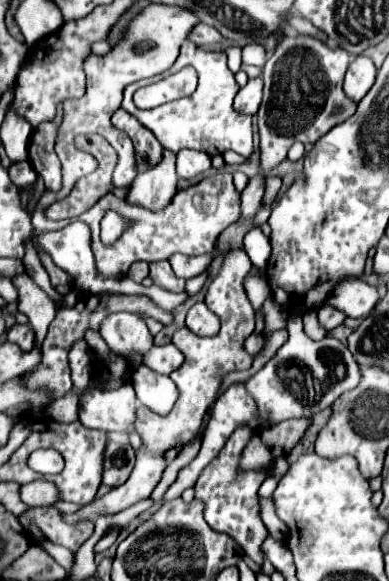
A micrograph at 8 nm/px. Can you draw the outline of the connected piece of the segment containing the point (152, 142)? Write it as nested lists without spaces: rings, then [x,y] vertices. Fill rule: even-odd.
[[[119,108],[113,114],[113,126],[123,130],[133,140],[137,172],[145,172],[147,168],[159,164],[159,160],[163,158],[163,146],[159,144],[157,136],[149,128],[143,128],[143,124],[139,124],[139,120],[135,120],[135,116],[131,116],[129,112]]]

